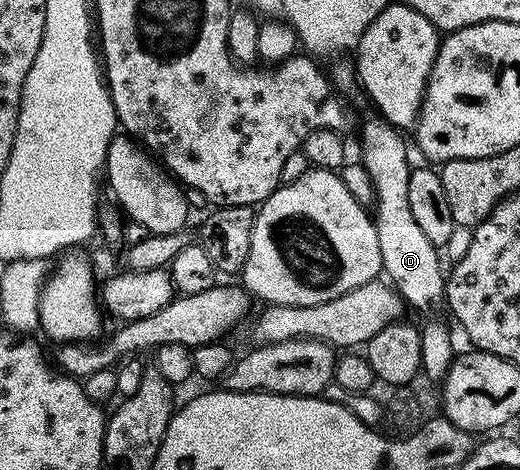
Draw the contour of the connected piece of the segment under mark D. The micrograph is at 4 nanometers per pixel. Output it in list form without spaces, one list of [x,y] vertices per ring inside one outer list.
[[[379,115],[371,116],[365,119],[364,126],[360,129],[360,157],[358,157],[358,161],[359,164],[363,165],[372,184],[374,224],[378,233],[378,251],[382,255],[380,268],[383,276],[387,278],[392,288],[400,294],[407,304],[409,301],[416,309],[432,309],[439,301],[441,304],[445,300],[446,273],[445,270],[440,270],[440,257],[436,254],[438,252],[437,246],[432,245],[430,239],[426,239],[426,235],[422,235],[422,229],[418,227],[418,223],[414,223],[414,215],[410,215],[408,149],[404,146],[403,139],[400,138],[403,137],[401,130]]]

